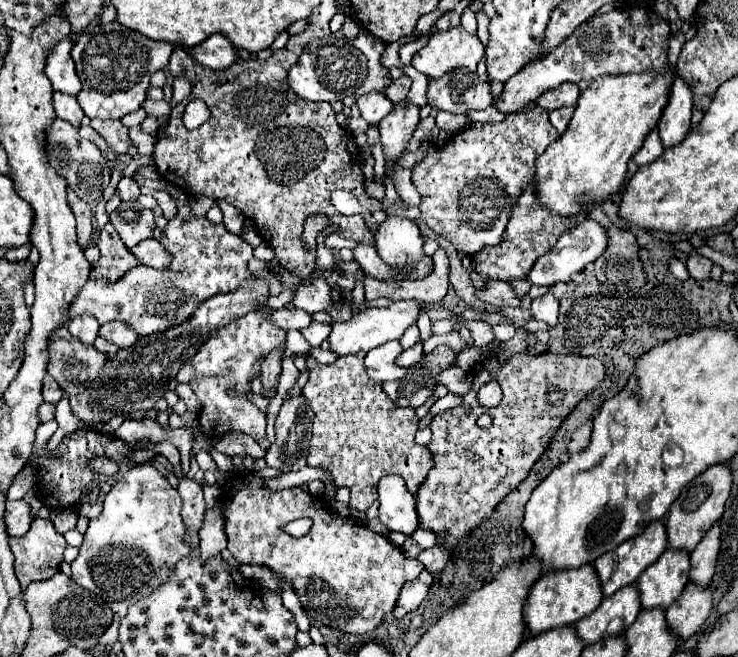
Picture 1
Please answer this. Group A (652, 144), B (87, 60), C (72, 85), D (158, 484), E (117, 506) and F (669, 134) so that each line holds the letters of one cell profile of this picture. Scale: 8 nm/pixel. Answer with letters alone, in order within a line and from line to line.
A
B
C
D E
F

